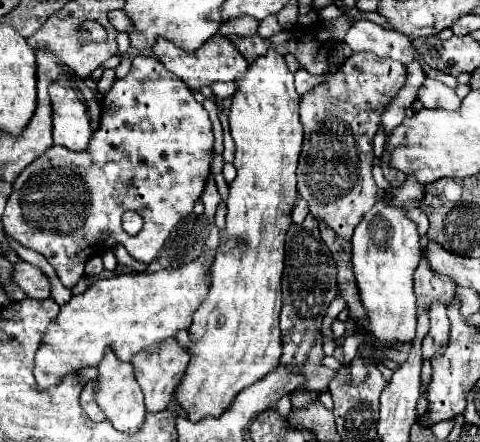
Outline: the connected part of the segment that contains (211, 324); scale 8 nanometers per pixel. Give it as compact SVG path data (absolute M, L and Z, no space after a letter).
M268 49L268 53L266 53L266 57L258 57L254 63L250 63L248 65L248 71L244 73L244 79L242 81L238 81L238 91L236 91L236 95L234 95L234 99L232 99L232 107L230 107L230 115L228 115L228 119L230 119L230 133L232 133L232 139L234 139L234 143L236 143L236 157L234 157L234 167L236 167L236 179L232 181L232 183L228 183L228 189L230 189L230 193L228 193L228 215L226 215L226 229L224 229L224 235L220 235L220 243L224 243L224 239L240 239L240 243L244 243L244 251L240 251L238 247L236 247L236 251L234 251L234 257L232 255L224 255L222 251L220 251L220 255L216 255L216 259L214 259L214 265L212 265L212 287L210 287L210 291L208 291L208 299L204 301L204 305L200 305L198 309L196 309L196 315L194 315L194 321L192 321L192 331L190 331L190 337L192 337L192 347L188 347L188 353L192 355L192 361L188 363L188 371L184 373L184 379L180 381L180 387L176 387L176 401L178 401L178 405L180 407L184 407L186 411L188 411L188 419L190 421L194 421L194 423L198 423L198 419L206 419L206 417L220 417L230 405L232 405L232 401L236 399L236 395L244 389L244 387L248 387L248 385L252 385L252 383L256 383L256 381L260 381L260 379L264 379L264 375L268 375L272 369L276 369L278 367L278 363L280 363L280 355L282 355L282 341L280 341L280 327L278 327L278 317L280 317L280 307L282 307L282 301L280 301L280 279L282 279L282 271L284 271L284 239L286 239L286 231L288 231L288 227L292 225L292 207L294 207L294 203L296 203L296 199L298 199L298 191L296 191L296 165L298 165L298 157L300 157L300 151L302 151L302 123L300 123L300 119L298 119L298 103L300 103L300 95L296 93L296 89L294 89L294 75L288 71L288 67L286 67L286 61L284 61L284 57L282 55L278 55L274 49Z

